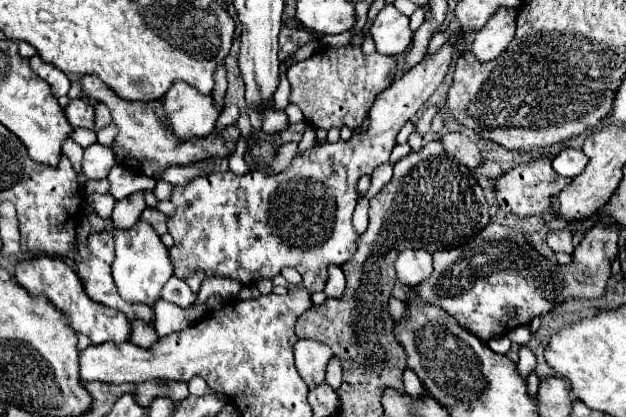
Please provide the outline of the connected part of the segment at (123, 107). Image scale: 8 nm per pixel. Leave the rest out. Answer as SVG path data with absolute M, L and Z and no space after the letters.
M81 76L79 82L83 84L83 92L89 98L95 98L111 110L113 122L119 126L119 132L111 144L117 164L123 168L129 168L131 172L146 172L146 175L154 177L155 180L161 178L161 173L169 164L193 164L197 160L205 160L209 156L231 156L235 152L237 140L241 136L239 128L235 124L225 126L221 132L213 132L207 138L191 138L179 142L171 128L169 120L165 116L161 100L153 102L127 102L121 100L109 86L105 86L97 76Z

